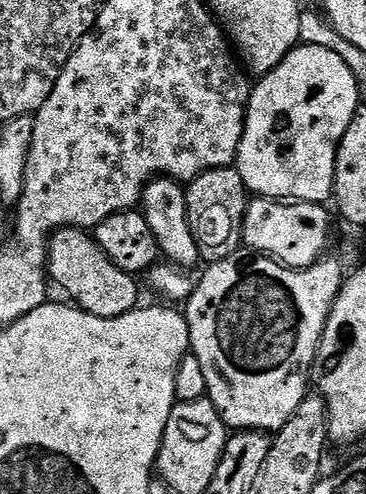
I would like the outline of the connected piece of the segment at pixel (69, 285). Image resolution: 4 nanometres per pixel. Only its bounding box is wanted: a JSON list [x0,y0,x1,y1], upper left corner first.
[48,226,140,318]

